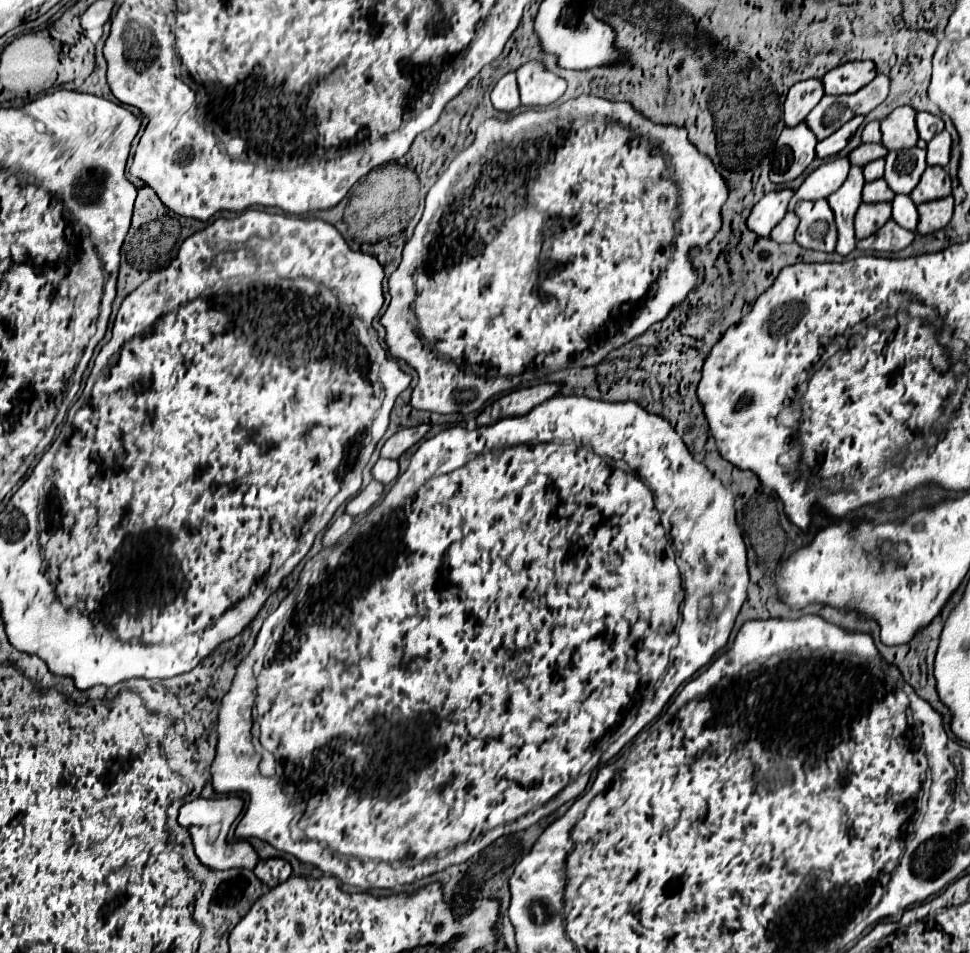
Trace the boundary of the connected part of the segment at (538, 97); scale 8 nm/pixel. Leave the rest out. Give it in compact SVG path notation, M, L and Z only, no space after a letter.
M529 60L517 68L517 82L523 106L553 104L567 88L567 82L545 68L539 60Z

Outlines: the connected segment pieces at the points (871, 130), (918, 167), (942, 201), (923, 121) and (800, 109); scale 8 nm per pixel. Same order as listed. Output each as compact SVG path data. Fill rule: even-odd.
M873 120L865 126L863 130L863 142L881 142L881 130L879 130L879 120Z
M917 146L889 152L885 156L885 162L885 182L891 190L895 190L895 194L909 194L917 186L927 166L925 150Z
M953 196L947 198L939 198L939 200L931 200L931 202L923 202L917 206L919 210L919 226L917 232L919 234L929 234L935 230L945 228L951 222L953 216Z
M917 112L917 130L919 130L919 138L929 142L935 134L943 130L943 120L929 112Z
M807 78L795 86L791 86L785 100L785 126L795 126L805 120L805 116L817 106L823 96L823 82L819 78Z

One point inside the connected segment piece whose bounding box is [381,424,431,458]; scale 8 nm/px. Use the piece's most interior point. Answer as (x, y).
(400, 441)

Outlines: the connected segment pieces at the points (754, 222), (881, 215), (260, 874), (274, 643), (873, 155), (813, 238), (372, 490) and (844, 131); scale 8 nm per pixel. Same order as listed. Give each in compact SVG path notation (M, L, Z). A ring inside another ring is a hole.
M781 188L781 190L773 190L769 194L765 194L751 210L751 216L747 218L747 226L759 234L759 236L769 236L769 232L773 230L773 226L783 220L783 216L787 214L787 206L789 200L793 198L795 190L791 188Z
M891 202L861 204L857 210L857 216L855 216L855 236L857 238L871 236L889 218L891 218Z
M269 858L269 860L259 860L259 866L255 868L255 876L265 882L267 886L275 888L283 884L289 876L293 874L291 864L283 858Z
M557 394L557 396L549 398L547 402L539 404L537 408L533 408L533 410L531 410L529 414L525 414L525 416L511 416L511 418L505 418L505 420L493 424L493 426L468 429L456 425L445 429L435 437L423 440L417 451L411 456L410 463L409 468L407 468L407 470L395 480L395 484L393 484L393 488L397 488L397 482L401 482L399 488L401 488L401 490L407 490L407 492L401 494L401 490L399 490L399 492L397 492L399 498L397 498L397 494L393 494L393 498L391 498L391 492L393 492L393 488L391 488L391 490L387 492L387 496L385 496L379 504L375 504L367 514L361 516L361 520L357 518L355 524L351 526L351 530L335 544L335 548L331 548L331 552L329 552L329 556L325 558L323 566L317 564L317 568L313 568L309 576L301 576L295 590L292 590L287 597L283 599L277 610L270 614L264 621L261 630L257 635L253 649L247 655L247 658L237 666L233 684L231 684L229 692L227 692L227 694L223 696L223 700L221 700L219 720L217 720L219 744L217 744L215 760L213 760L213 764L211 764L211 784L213 784L213 790L215 790L215 792L217 792L217 790L243 790L243 792L247 792L249 798L251 798L251 804L249 804L245 816L241 818L241 822L239 822L239 826L237 826L237 830L235 830L235 838L259 838L259 840L265 840L265 842L269 842L273 848L277 848L277 850L281 850L281 852L287 852L287 854L293 854L293 856L299 858L301 862L313 864L313 866L317 866L321 872L325 872L325 874L329 874L329 876L335 876L335 878L341 880L343 884L351 884L351 886L357 886L357 888L361 888L361 890L369 890L369 888L395 888L395 886L413 884L413 882L417 882L417 880L421 880L421 878L427 878L427 876L431 876L431 874L441 872L441 870L447 868L447 866L461 864L461 862L469 860L475 852L479 852L479 850L483 850L485 846L489 846L489 844L491 844L493 840L497 840L499 836L507 836L507 834L525 830L525 828L533 826L535 822L539 822L541 818L545 818L545 816L549 816L551 812L555 812L555 810L557 810L559 806L563 806L565 802L577 798L581 792L585 791L590 779L589 773L581 774L583 766L591 760L591 756L595 754L595 750L597 750L599 746L603 746L603 744L609 742L609 738L613 736L613 732L619 728L619 724L623 722L625 714L627 714L629 708L633 706L639 688L641 688L643 684L655 684L655 682L661 678L661 674L667 670L667 674L665 674L663 680L661 680L661 686L655 690L655 696L653 696L649 702L643 702L643 704L639 706L639 714L637 714L633 726L631 726L629 730L625 730L613 744L609 744L602 755L602 759L611 759L614 756L617 756L619 750L621 750L625 744L632 742L645 726L654 721L661 714L663 706L669 702L669 698L673 696L673 692L675 692L685 680L689 680L699 668L707 666L707 664L715 658L715 654L727 646L729 636L731 636L731 630L733 630L733 624L735 624L735 618L737 618L737 614L739 614L743 602L747 600L747 584L749 584L745 542L743 542L743 532L741 532L741 528L737 526L737 516L735 516L735 506L733 506L735 498L733 498L731 490L727 490L727 488L713 476L713 472L709 472L707 466L703 466L701 462L697 462L697 460L691 456L691 452L687 450L683 438L675 432L675 428L671 426L669 420L665 420L663 416L657 416L657 414L647 412L647 410L641 408L637 402L619 402L619 404L611 404L611 402L593 400L593 398L587 398L587 396L561 396L561 394ZM613 458L615 458L615 462L623 460L629 468L633 468L643 480L647 480L647 486L649 486L651 490L645 486L645 482L643 482L637 474L629 474L629 472L625 472L625 470L613 468L613 462L611 462ZM651 492L653 492L655 496L659 496L659 510L661 510L663 514L667 512L667 516L669 516L671 538L673 538L675 550L679 550L679 558L683 560L683 568L685 568L683 576L685 576L687 596L685 596L685 606L683 606L683 624L681 624L681 630L679 630L679 637L674 633L681 618L679 604L681 604L684 599L683 586L681 586L681 574L679 574L679 568L677 568L677 564L675 564L675 550L673 550L673 546L671 546L671 542L669 542L669 536L667 536L667 532L665 532L665 528L663 528L663 524L661 524L661 520L659 520L659 512L657 512L657 508L655 508L655 500L653 500L653 494L651 494ZM639 572L641 572L641 576L643 576L645 580L639 580L639 582L637 582L635 578L639 576ZM719 592L725 592L725 594L727 594L727 600L729 600L729 602L727 602L727 608L723 608L721 612L717 612L711 620L703 622L701 616L699 616L699 600L701 600L701 598L707 598L707 596L711 598L711 596L715 596L715 594L719 594ZM256 662L258 663L257 667L263 667L263 670L261 670L261 674L257 676L257 679L253 671ZM253 700L255 700L255 706L257 706L257 720L259 720L259 726L261 726L259 742L261 742L263 748L267 748L267 750L275 756L275 762L277 762L277 776L281 778L281 783L275 778L263 776L261 770L259 770L259 760L261 760L261 756L253 750L251 736L249 736L251 722L253 722L253 718L251 718Z
M861 144L855 150L851 150L849 162L853 166L865 166L867 162L877 160L877 158L883 158L885 154L887 154L887 150L881 144Z
M801 200L795 206L795 214L801 218L801 224L795 234L795 242L809 250L833 252L837 246L837 228L833 210L827 200Z
M373 480L365 490L361 490L353 500L347 502L345 512L347 512L349 516L363 514L365 510L369 510L369 508L379 500L379 496L383 494L383 490L385 490L385 486L383 486L381 482L375 482L375 480Z
M855 116L845 126L841 126L837 132L833 132L825 140L821 140L817 144L817 156L819 158L829 158L829 156L835 156L837 152L841 152L847 146L849 138L855 134L855 130L861 126L863 120L865 120L865 116Z

